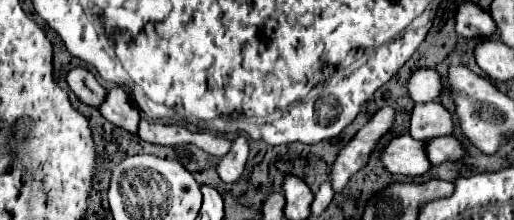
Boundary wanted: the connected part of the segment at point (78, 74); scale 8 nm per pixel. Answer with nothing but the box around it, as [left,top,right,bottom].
[67,67,107,107]

